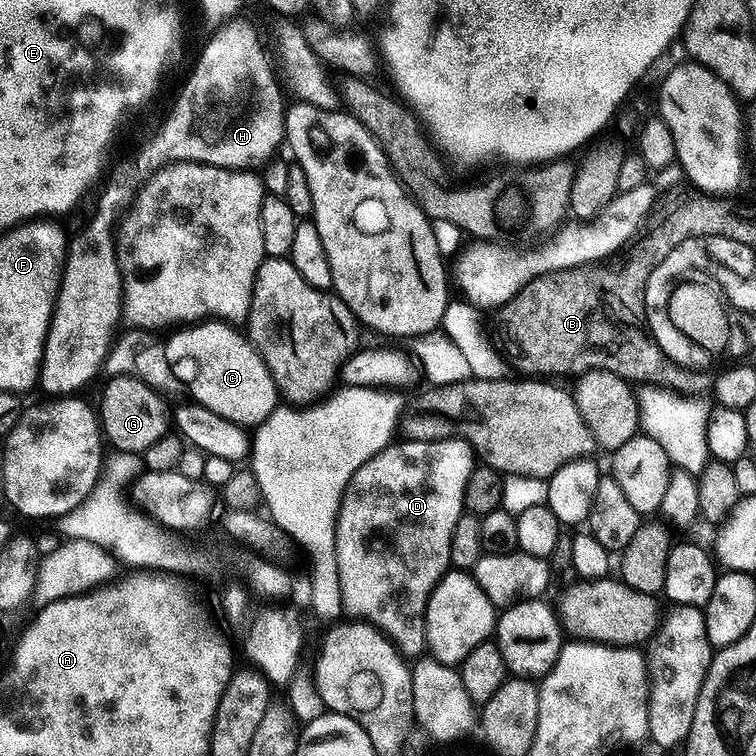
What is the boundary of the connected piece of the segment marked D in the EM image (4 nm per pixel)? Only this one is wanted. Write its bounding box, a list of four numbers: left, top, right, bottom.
[336,438,474,658]

